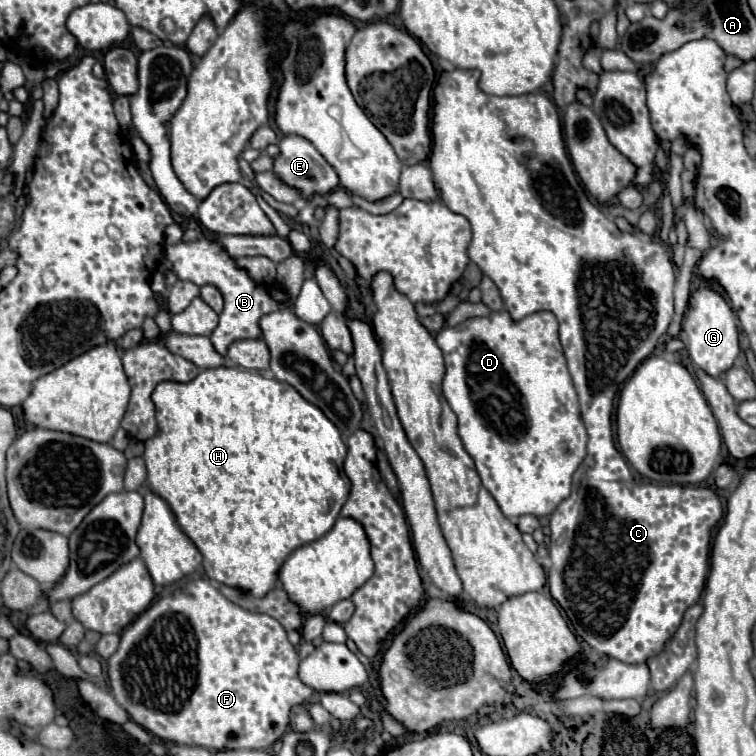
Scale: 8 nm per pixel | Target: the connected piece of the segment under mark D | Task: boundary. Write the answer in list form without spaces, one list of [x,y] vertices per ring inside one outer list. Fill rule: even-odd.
[[[502,309],[488,317],[466,319],[456,327],[444,327],[436,335],[436,343],[446,361],[446,375],[442,381],[444,397],[458,415],[458,435],[476,463],[482,485],[492,493],[506,517],[550,517],[554,507],[570,495],[572,475],[586,457],[588,441],[586,427],[580,419],[578,395],[558,341],[556,317],[542,311],[514,323],[508,311]],[[510,433],[518,437],[512,449],[508,447]]]

